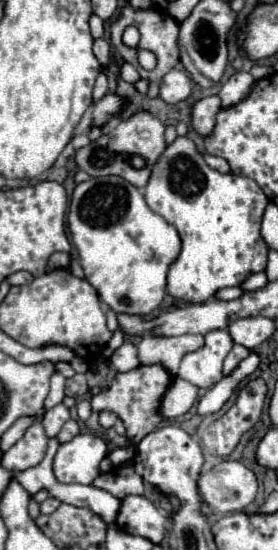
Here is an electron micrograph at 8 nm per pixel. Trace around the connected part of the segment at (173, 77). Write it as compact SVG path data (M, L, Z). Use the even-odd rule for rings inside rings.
M172 68L162 80L160 98L166 104L176 104L180 100L186 100L190 96L190 90L192 90L192 86L190 86L188 74L182 68Z

